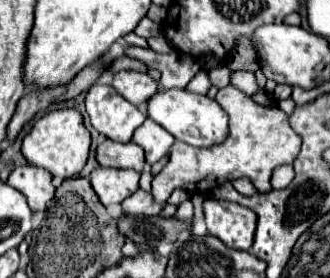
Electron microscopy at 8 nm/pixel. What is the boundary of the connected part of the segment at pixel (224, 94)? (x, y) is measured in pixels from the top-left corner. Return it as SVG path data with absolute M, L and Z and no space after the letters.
M235 87L219 89L215 101L227 111L229 115L229 137L223 145L215 145L209 149L195 149L187 143L175 141L171 147L171 155L167 165L153 177L151 195L159 205L165 205L173 189L185 189L187 193L209 193L215 185L225 181L235 181L247 177L257 193L271 191L271 173L279 165L293 163L301 149L301 139L287 123L287 113L283 113L277 105L261 107L251 97L243 95Z

